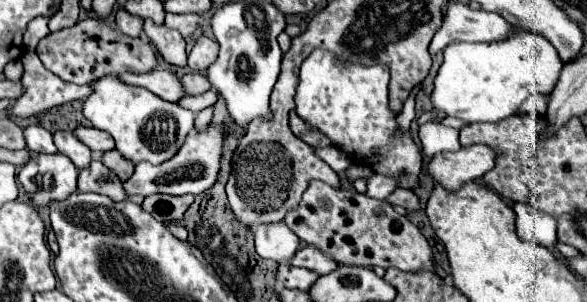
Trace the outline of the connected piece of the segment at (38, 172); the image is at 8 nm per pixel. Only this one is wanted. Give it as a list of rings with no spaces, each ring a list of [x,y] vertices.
[[[63,153],[35,155],[19,173],[19,183],[35,205],[65,199],[77,191],[77,167]]]

